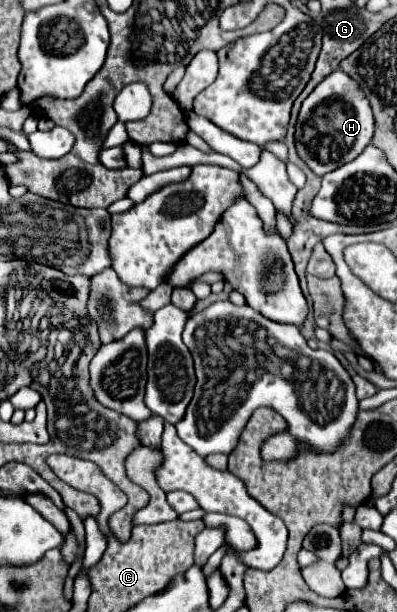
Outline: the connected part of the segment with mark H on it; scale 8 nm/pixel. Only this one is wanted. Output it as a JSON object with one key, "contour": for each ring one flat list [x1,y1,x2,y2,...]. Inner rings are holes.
{"contour":[[342,69,330,73,302,103,296,123,298,155,316,175,326,175,344,163,354,161,374,135,374,117,358,83]]}

